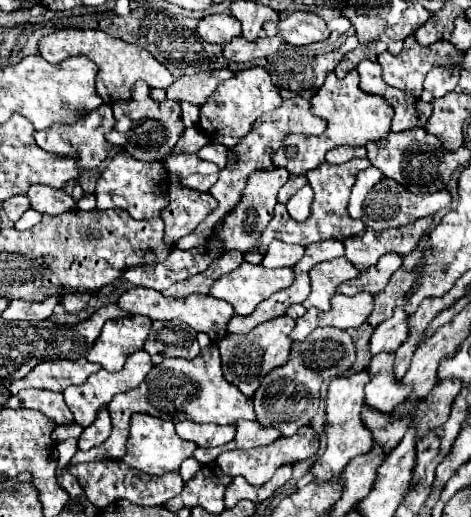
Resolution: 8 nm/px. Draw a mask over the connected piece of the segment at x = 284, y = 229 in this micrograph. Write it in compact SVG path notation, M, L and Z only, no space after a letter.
M321 164L317 170L309 170L307 172L307 178L311 180L311 186L315 190L315 200L313 200L311 216L305 222L297 222L297 220L293 220L288 214L284 204L277 203L274 209L273 220L269 222L269 226L263 232L259 250L245 254L245 260L247 262L261 262L263 260L263 254L265 254L265 250L267 250L267 246L269 246L269 242L273 238L279 238L279 240L289 242L289 244L307 246L311 242L319 242L319 240L327 240L327 238L339 238L339 240L343 240L345 236L357 236L365 228L365 224L361 220L353 220L349 216L349 212L347 212L351 186L355 182L355 170L349 168L349 164L347 166Z

